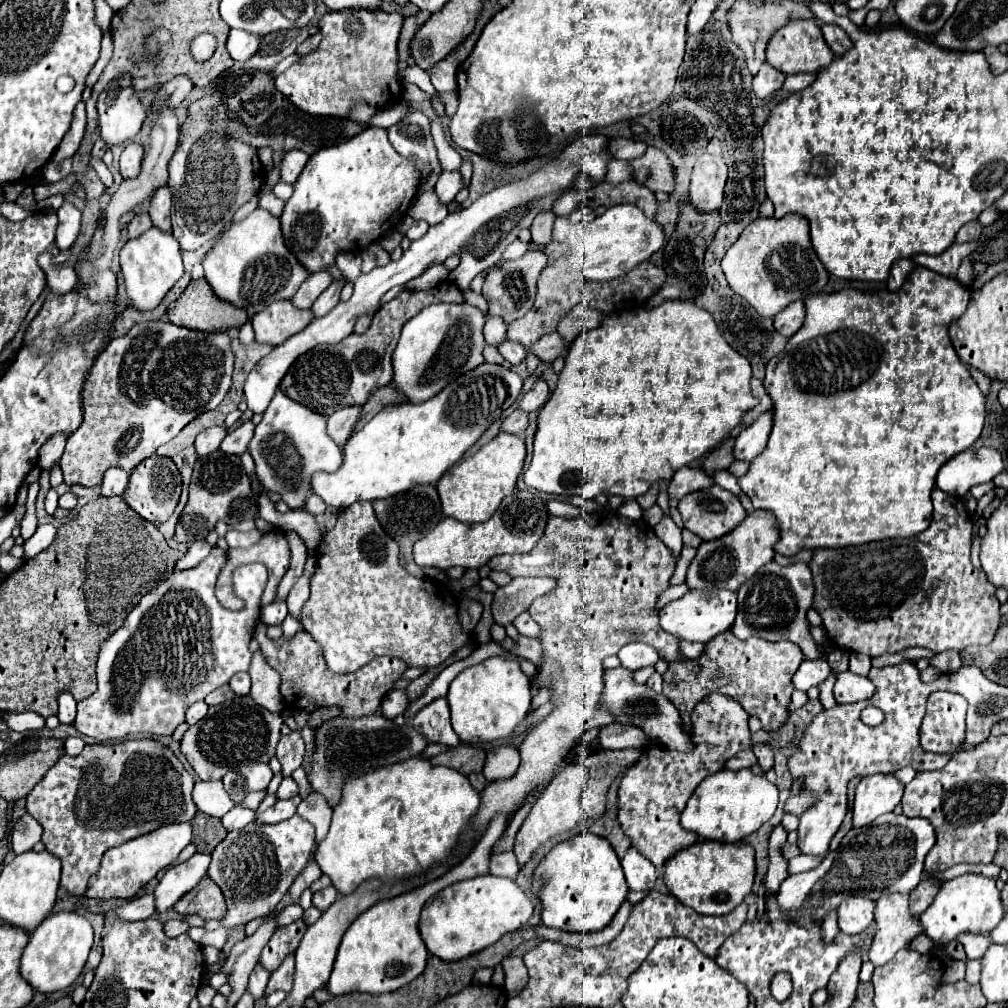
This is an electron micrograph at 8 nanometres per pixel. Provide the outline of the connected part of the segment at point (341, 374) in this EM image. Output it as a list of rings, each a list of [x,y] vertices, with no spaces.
[[[442,282],[436,288],[410,292],[402,290],[394,300],[384,304],[364,334],[350,334],[338,344],[324,344],[308,350],[290,366],[280,382],[280,390],[292,400],[312,408],[318,414],[330,416],[344,406],[362,406],[372,390],[392,382],[392,352],[398,344],[402,326],[428,304],[438,302],[464,302],[462,292],[452,282]]]

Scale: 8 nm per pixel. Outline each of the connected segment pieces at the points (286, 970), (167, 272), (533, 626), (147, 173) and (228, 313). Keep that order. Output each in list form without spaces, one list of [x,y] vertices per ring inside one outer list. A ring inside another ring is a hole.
[[[290,954],[290,956],[282,962],[282,966],[272,972],[264,996],[268,996],[268,994],[274,992],[274,990],[290,992],[290,990],[292,990],[292,982],[294,982],[294,954]]]
[[[152,226],[138,238],[132,238],[124,244],[120,250],[120,266],[122,266],[122,278],[126,284],[128,300],[138,310],[152,310],[156,308],[166,292],[176,284],[176,280],[184,274],[182,258],[180,258],[180,246],[172,232],[162,234],[162,230],[156,230]]]
[[[522,612],[520,616],[516,616],[516,620],[514,620],[514,626],[516,626],[516,630],[518,630],[520,634],[524,634],[524,636],[530,636],[530,638],[538,638],[538,632],[540,632],[540,628],[538,628],[538,624],[532,620],[532,616],[530,616],[528,612]]]
[[[162,106],[158,114],[152,114],[156,126],[150,134],[150,150],[146,152],[144,160],[142,160],[142,172],[132,178],[132,180],[124,180],[118,188],[118,192],[112,196],[108,208],[104,210],[106,212],[106,220],[104,220],[104,228],[106,228],[106,234],[104,234],[104,254],[96,260],[96,266],[100,270],[110,270],[110,262],[114,258],[114,254],[118,252],[118,246],[120,246],[120,216],[130,212],[134,206],[138,206],[140,202],[144,202],[146,198],[150,198],[154,194],[156,188],[160,186],[166,186],[168,182],[168,160],[172,158],[176,146],[178,146],[178,132],[180,132],[180,124],[176,120],[176,114],[170,106]]]
[[[206,278],[200,280],[192,280],[186,290],[178,296],[178,300],[174,300],[168,306],[168,318],[172,324],[176,326],[184,326],[184,328],[194,328],[194,330],[202,330],[202,332],[224,332],[230,328],[240,328],[248,316],[244,310],[232,306],[230,302],[220,300],[214,290],[208,286]]]

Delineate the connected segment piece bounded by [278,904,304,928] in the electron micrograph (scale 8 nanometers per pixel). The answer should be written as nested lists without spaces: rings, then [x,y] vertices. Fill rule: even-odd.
[[[298,904],[284,908],[284,914],[280,914],[280,926],[278,926],[278,928],[288,926],[288,924],[292,924],[292,922],[300,920],[300,918],[302,918],[302,914],[304,914],[304,910],[302,910]]]

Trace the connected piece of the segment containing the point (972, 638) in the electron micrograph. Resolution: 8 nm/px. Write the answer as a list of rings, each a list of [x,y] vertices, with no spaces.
[[[938,488],[932,492],[934,516],[928,530],[910,538],[892,538],[860,546],[814,550],[810,560],[814,600],[812,608],[820,614],[828,638],[840,648],[862,652],[870,658],[886,652],[904,652],[906,648],[928,648],[938,652],[964,650],[976,644],[992,642],[1000,626],[1000,602],[986,574],[970,562],[970,514],[960,496],[946,494]]]

